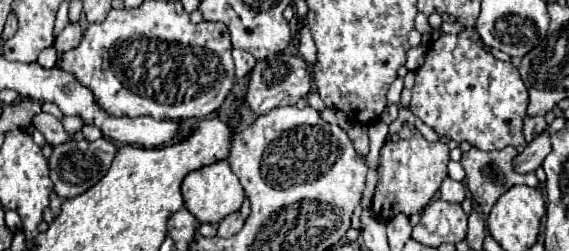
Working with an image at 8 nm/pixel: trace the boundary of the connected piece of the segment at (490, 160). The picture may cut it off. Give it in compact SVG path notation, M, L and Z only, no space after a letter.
M471 147L467 153L463 153L461 157L461 165L467 173L467 185L469 185L469 191L479 207L479 211L483 215L489 215L491 207L495 205L495 201L505 193L509 191L513 185L529 185L529 187L537 187L539 181L535 177L535 173L527 173L527 175L519 175L513 171L511 167L511 161L513 157L517 155L517 149L515 147L503 147L499 151L481 151L477 147Z

